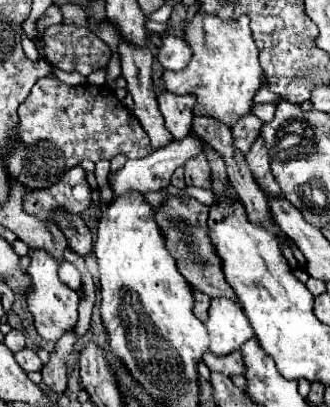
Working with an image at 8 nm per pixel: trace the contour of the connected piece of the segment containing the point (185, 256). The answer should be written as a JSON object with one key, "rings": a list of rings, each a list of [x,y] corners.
{"rings":[[[173,195],[165,199],[161,207],[155,211],[155,221],[157,221],[157,227],[161,229],[167,251],[175,259],[179,273],[185,277],[191,289],[201,291],[209,295],[211,299],[227,297],[233,303],[237,303],[235,291],[231,289],[231,285],[227,285],[227,279],[223,277],[223,261],[219,261],[219,253],[215,253],[215,247],[211,245],[211,239],[209,239],[209,229],[207,229],[209,209],[211,209],[209,205],[203,205],[193,197]]]}

